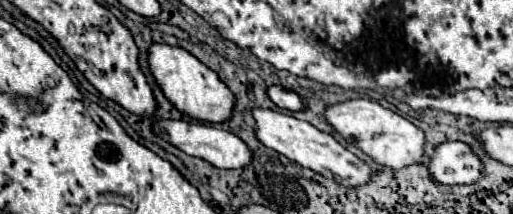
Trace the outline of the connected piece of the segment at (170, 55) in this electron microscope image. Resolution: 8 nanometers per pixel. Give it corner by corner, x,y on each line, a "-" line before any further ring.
152,44
148,50
148,66
162,94
182,114
200,122
210,122
210,124
218,124
230,118
230,112
234,106
232,92
210,68
206,68
198,58
194,58
186,50
178,46
168,46
168,44

